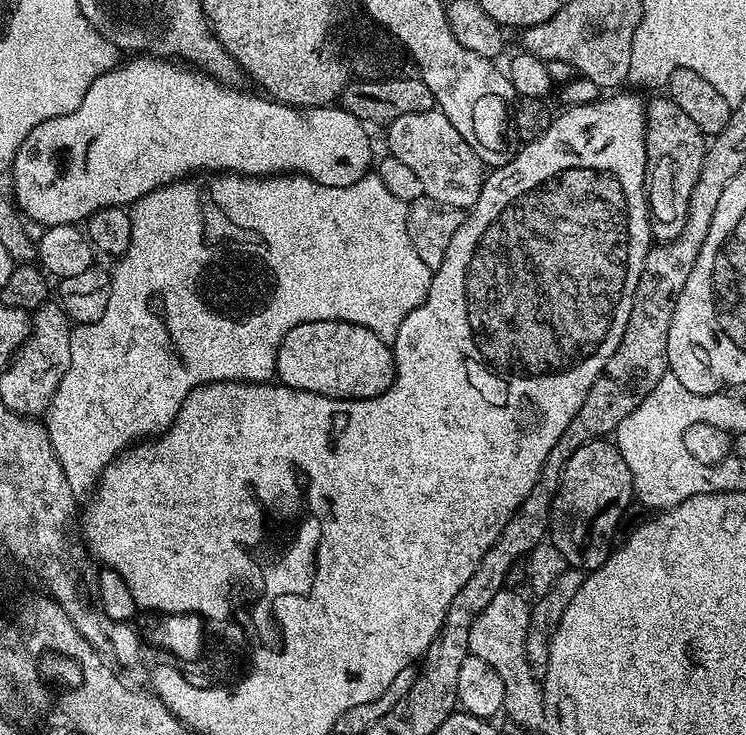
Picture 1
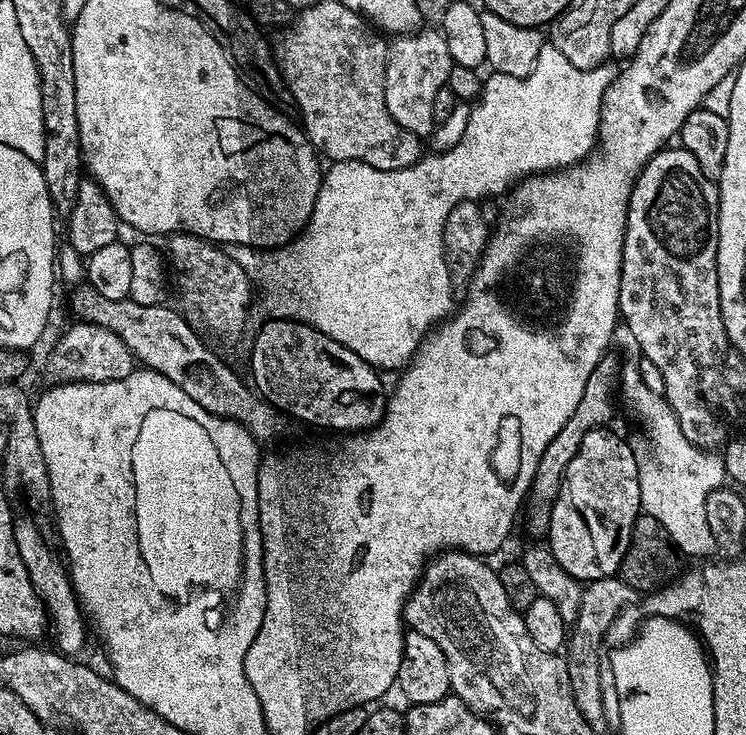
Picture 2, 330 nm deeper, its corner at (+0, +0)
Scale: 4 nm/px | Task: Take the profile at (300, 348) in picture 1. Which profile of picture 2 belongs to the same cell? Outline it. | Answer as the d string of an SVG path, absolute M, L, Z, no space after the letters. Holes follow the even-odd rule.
M272 318L256 332L252 340L252 380L255 391L263 396L281 413L293 416L296 420L305 420L308 424L317 424L320 428L333 428L339 434L355 434L373 428L384 416L386 388L380 381L381 373L371 364L358 358L354 350L346 350L334 338L322 334L308 324L299 324L296 320Z

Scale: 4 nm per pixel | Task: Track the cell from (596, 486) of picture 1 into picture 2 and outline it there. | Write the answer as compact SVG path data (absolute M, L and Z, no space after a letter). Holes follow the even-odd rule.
M607 427L590 430L578 446L578 454L566 466L563 478L560 479L558 498L550 518L546 543L549 550L558 558L558 566L566 570L578 581L591 582L607 576L617 575L620 563L624 561L626 550L630 546L630 534L634 530L636 517L641 515L640 487L638 486L637 453L620 436L608 432Z

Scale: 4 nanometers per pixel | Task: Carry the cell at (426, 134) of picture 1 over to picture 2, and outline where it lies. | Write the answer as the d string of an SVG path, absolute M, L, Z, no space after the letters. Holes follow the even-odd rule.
M421 27L407 35L397 35L388 46L388 61L386 62L386 110L390 110L390 118L398 122L407 132L412 132L421 138L431 137L438 122L434 118L434 94L446 87L448 75L453 63L450 49L446 47L443 31Z

